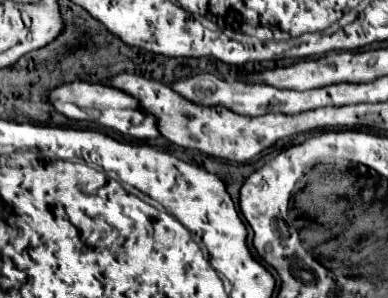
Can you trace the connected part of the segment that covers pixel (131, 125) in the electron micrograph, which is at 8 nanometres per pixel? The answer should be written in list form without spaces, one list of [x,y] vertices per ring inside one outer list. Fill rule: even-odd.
[[[76,80],[72,84],[62,84],[58,88],[54,88],[50,94],[50,102],[54,104],[54,108],[72,118],[72,120],[86,120],[86,122],[96,122],[104,128],[110,128],[114,132],[120,132],[124,136],[132,136],[138,140],[152,140],[160,136],[158,130],[158,118],[150,112],[144,112],[140,102],[130,96],[128,92],[108,86],[108,84],[100,84],[100,82],[84,82],[84,80]]]

